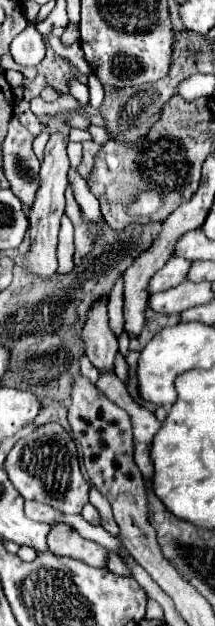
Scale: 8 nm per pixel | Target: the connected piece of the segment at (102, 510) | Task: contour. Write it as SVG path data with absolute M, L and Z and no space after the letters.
M91 487L89 490L89 502L95 506L100 514L100 524L110 534L118 536L119 527L114 520L112 508L108 500L95 488Z

